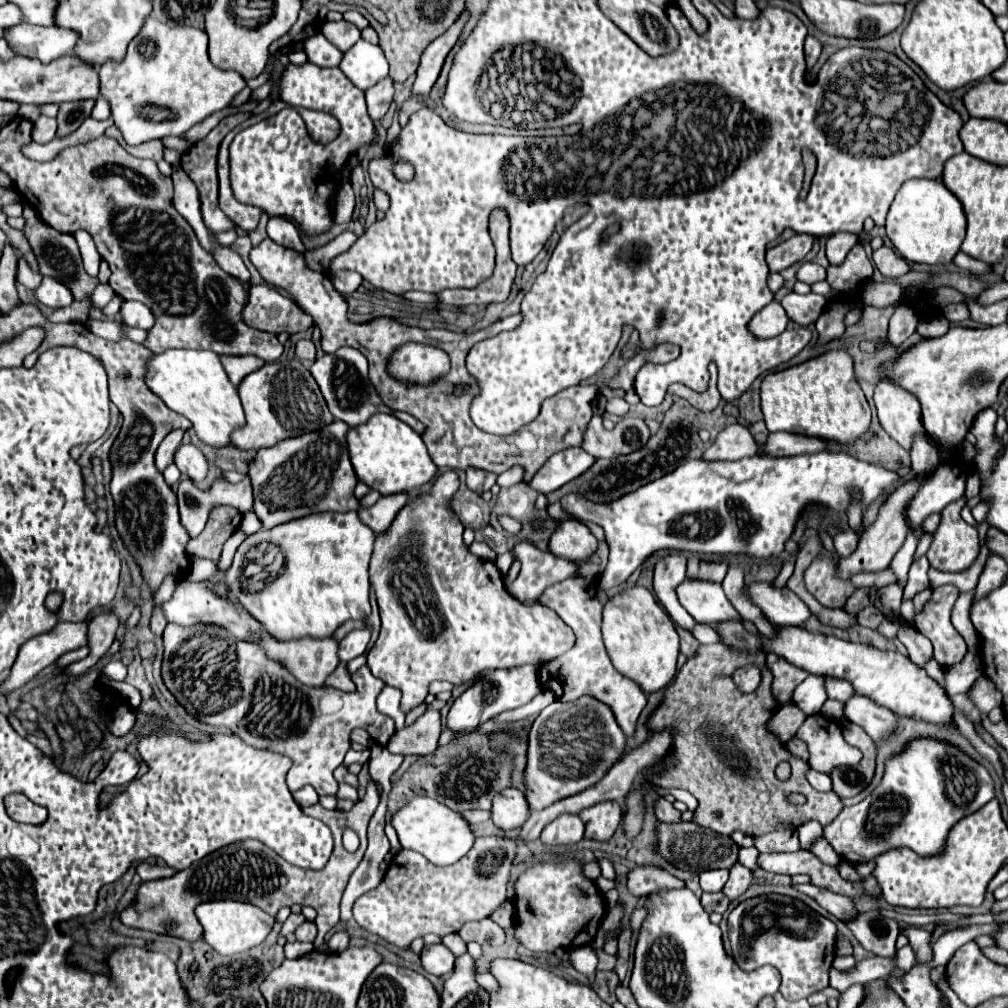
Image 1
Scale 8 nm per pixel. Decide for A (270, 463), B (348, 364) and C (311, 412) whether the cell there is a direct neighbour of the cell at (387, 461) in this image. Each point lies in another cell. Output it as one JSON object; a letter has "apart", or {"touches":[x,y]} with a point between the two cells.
{"A":{"touches":[349,456]},"B":{"touches":[370,417]},"C":"apart"}

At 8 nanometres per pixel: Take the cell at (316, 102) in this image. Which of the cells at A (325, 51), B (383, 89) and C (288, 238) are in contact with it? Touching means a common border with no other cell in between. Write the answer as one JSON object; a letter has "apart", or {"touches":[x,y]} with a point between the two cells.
{"A":{"touches":[320,66]},"B":{"touches":[366,107]},"C":{"touches":[287,220]}}

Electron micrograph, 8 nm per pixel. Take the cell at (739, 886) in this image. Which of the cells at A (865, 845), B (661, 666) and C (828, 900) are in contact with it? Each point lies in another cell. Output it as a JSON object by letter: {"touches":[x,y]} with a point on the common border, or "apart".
{"A":"apart","B":"apart","C":"apart"}

